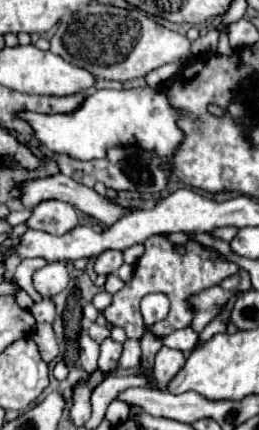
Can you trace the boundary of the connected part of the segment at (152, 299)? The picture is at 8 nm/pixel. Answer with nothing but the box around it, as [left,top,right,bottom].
[141,294,169,326]

